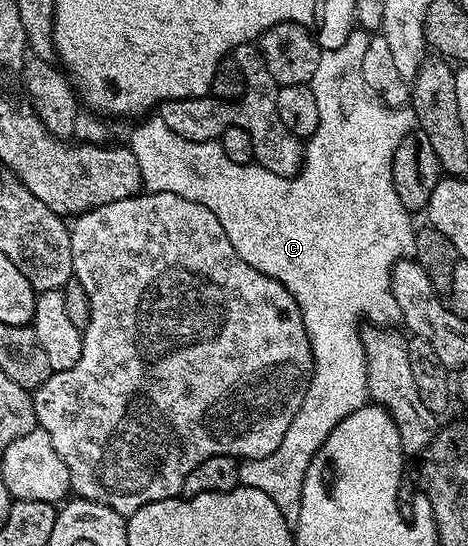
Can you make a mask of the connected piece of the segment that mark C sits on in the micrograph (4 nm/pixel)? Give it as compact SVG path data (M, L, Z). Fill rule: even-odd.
M351 30L343 44L323 51L320 62L316 66L316 74L312 74L309 82L312 94L316 94L316 107L320 109L320 122L313 134L305 141L302 166L296 176L277 175L258 162L248 164L232 162L232 158L228 158L228 154L224 154L218 140L192 142L188 138L180 138L180 134L172 134L172 130L168 130L168 126L161 118L154 118L154 120L143 119L138 122L143 122L143 124L138 124L131 130L130 140L128 140L128 147L132 150L132 154L136 154L136 163L140 165L140 178L146 192L171 192L180 198L188 198L192 202L212 210L212 214L216 214L220 226L224 226L224 234L228 234L228 242L232 242L238 257L244 262L248 262L248 266L260 270L260 274L280 282L284 286L284 290L288 290L288 294L294 296L296 306L300 310L304 330L308 334L308 342L314 355L314 370L310 382L306 386L306 393L302 396L300 410L296 410L296 418L292 418L292 422L288 422L288 430L284 430L284 438L280 438L280 446L276 446L276 450L272 450L272 454L255 460L242 460L238 466L240 470L239 485L243 488L255 488L262 491L263 494L268 494L268 498L272 498L273 504L278 507L280 514L284 514L284 518L291 526L297 524L300 518L300 498L304 486L304 474L308 470L316 450L320 450L320 446L324 444L328 434L332 434L332 430L336 430L336 426L340 426L340 422L344 418L348 418L348 414L360 410L368 402L366 351L362 345L362 332L360 327L358 328L358 323L361 322L362 316L367 316L370 319L369 323L374 326L394 326L399 323L400 317L396 306L396 298L390 293L390 273L393 272L394 263L397 260L407 259L414 250L416 224L410 221L413 220L411 213L406 211L406 207L402 205L396 194L396 186L392 182L392 158L396 154L396 146L400 146L400 142L407 134L415 131L416 121L414 113L409 107L388 107L371 92L364 82L362 77L364 50L368 50L370 37L371 33L365 30Z

